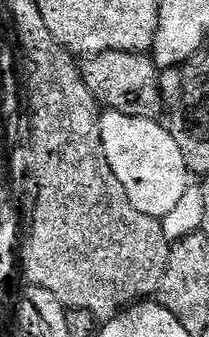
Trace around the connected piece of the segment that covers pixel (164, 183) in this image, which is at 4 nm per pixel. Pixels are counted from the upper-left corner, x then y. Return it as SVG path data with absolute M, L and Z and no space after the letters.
M112 111L101 114L101 142L107 163L111 171L115 171L115 179L123 183L123 191L127 191L127 199L131 199L135 211L143 211L143 215L158 219L165 218L178 206L179 199L191 185L183 151L179 151L179 143L175 143L172 133L161 123L157 119Z

